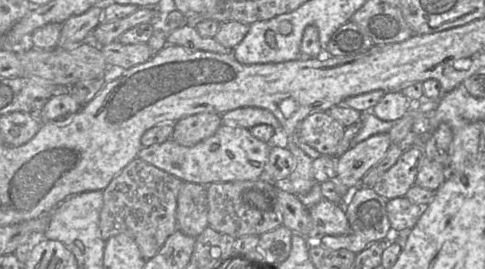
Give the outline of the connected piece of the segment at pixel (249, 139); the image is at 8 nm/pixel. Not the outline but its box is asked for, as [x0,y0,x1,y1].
[138,125,271,187]

